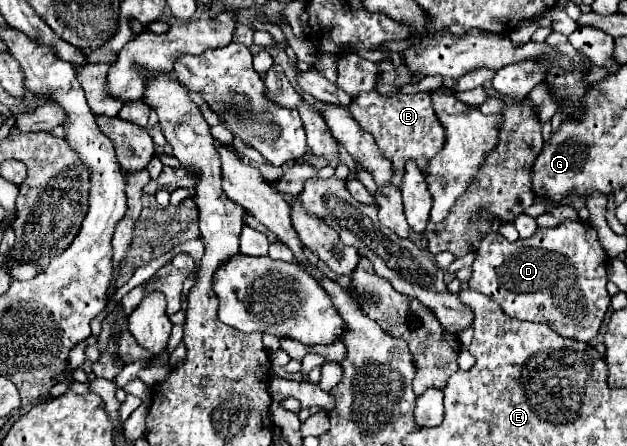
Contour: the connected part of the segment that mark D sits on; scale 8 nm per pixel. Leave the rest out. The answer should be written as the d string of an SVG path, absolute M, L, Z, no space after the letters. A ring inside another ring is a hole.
M475 216L473 222L483 224L487 230L485 238L479 244L477 258L473 262L473 276L469 280L469 288L483 292L491 300L495 300L505 314L517 318L517 320L527 320L527 322L539 322L539 324L549 324L557 334L563 338L573 338L581 342L591 342L599 326L605 318L605 312L609 308L611 296L607 294L607 254L601 248L597 240L597 230L589 224L585 226L583 222L563 222L557 228L539 228L537 234L529 240L517 240L517 242L507 242L503 236L495 234L489 226L489 222L481 216Z

